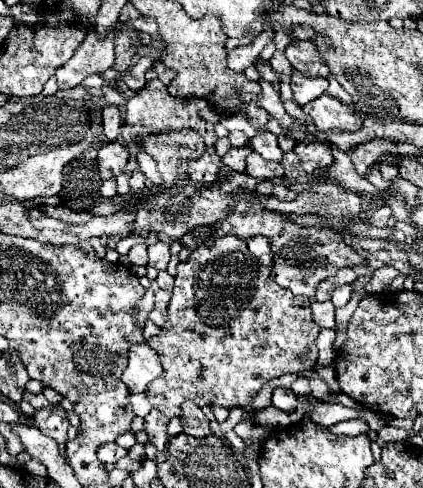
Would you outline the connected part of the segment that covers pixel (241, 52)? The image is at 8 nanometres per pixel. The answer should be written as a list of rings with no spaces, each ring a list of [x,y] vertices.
[[[269,30],[268,33],[260,33],[260,37],[255,38],[249,46],[236,47],[228,53],[228,67],[234,71],[244,71],[246,67],[254,65],[260,59],[260,51],[266,45],[273,41],[273,32]]]

